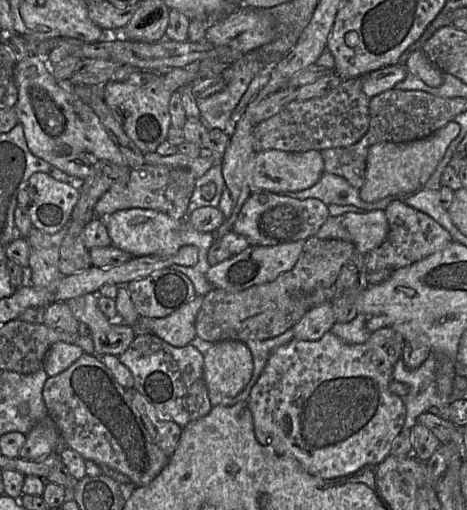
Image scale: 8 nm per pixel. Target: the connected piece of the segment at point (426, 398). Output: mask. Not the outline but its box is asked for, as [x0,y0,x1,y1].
[393,353,442,429]

